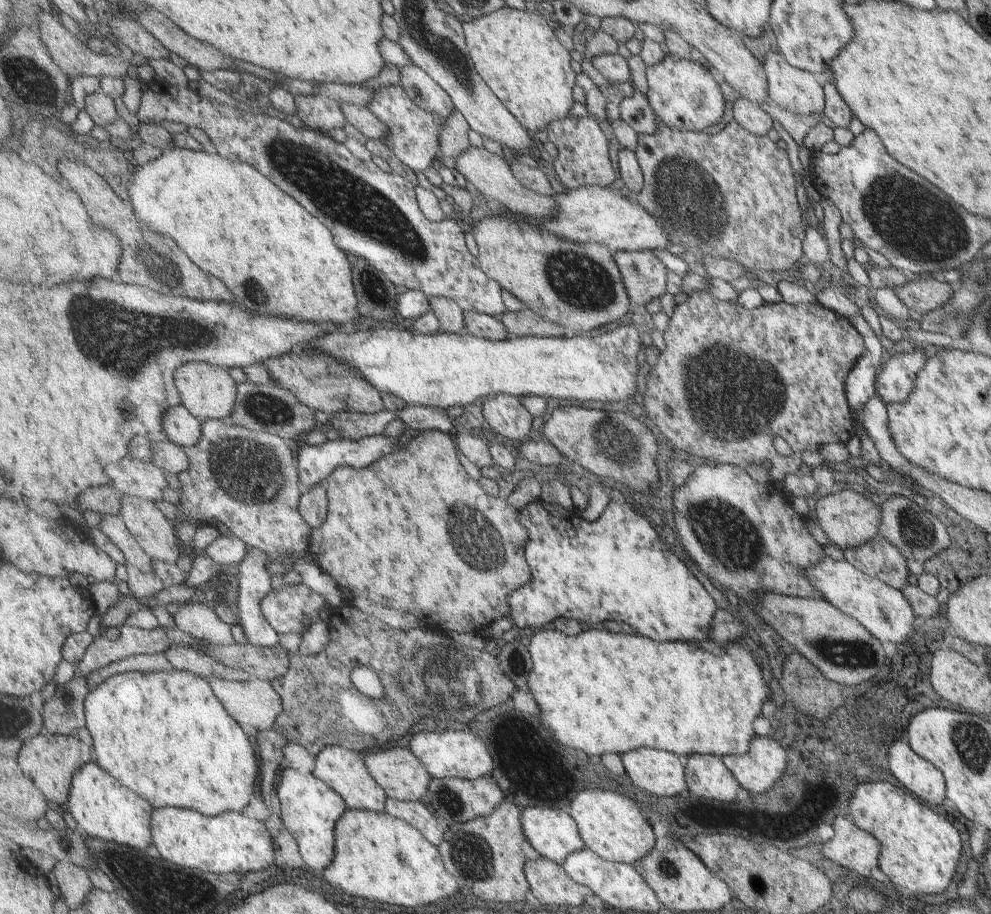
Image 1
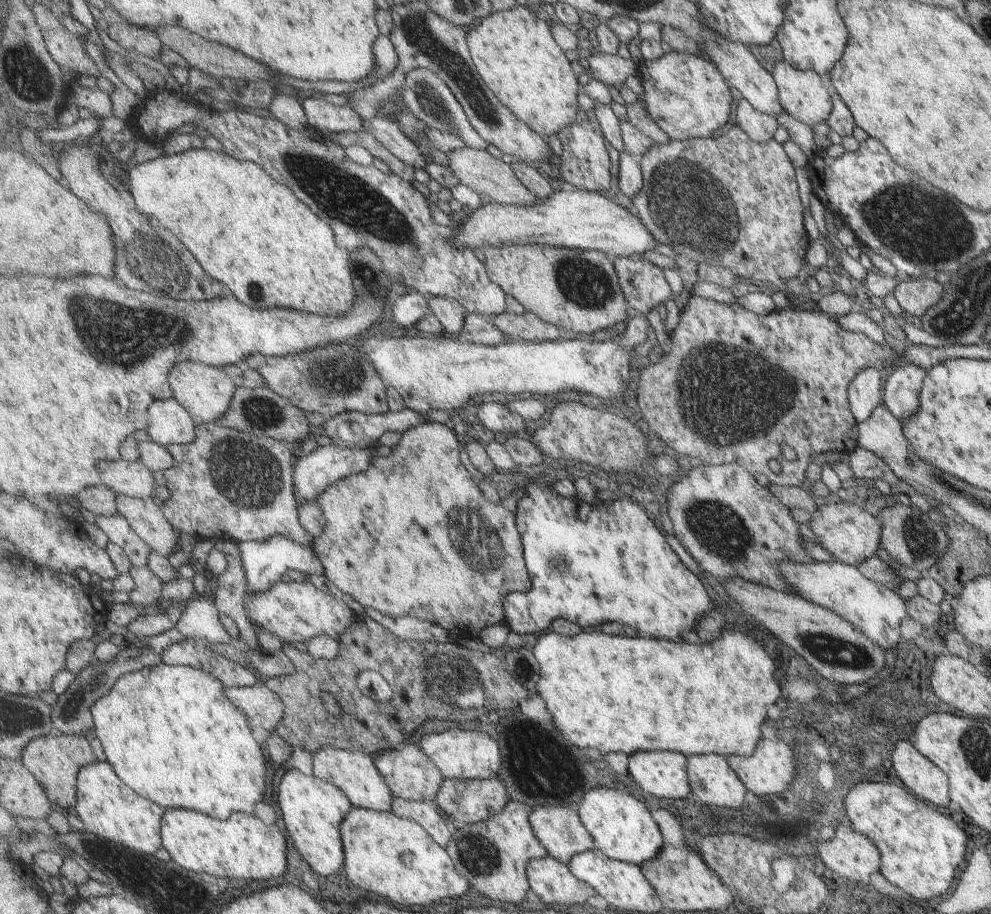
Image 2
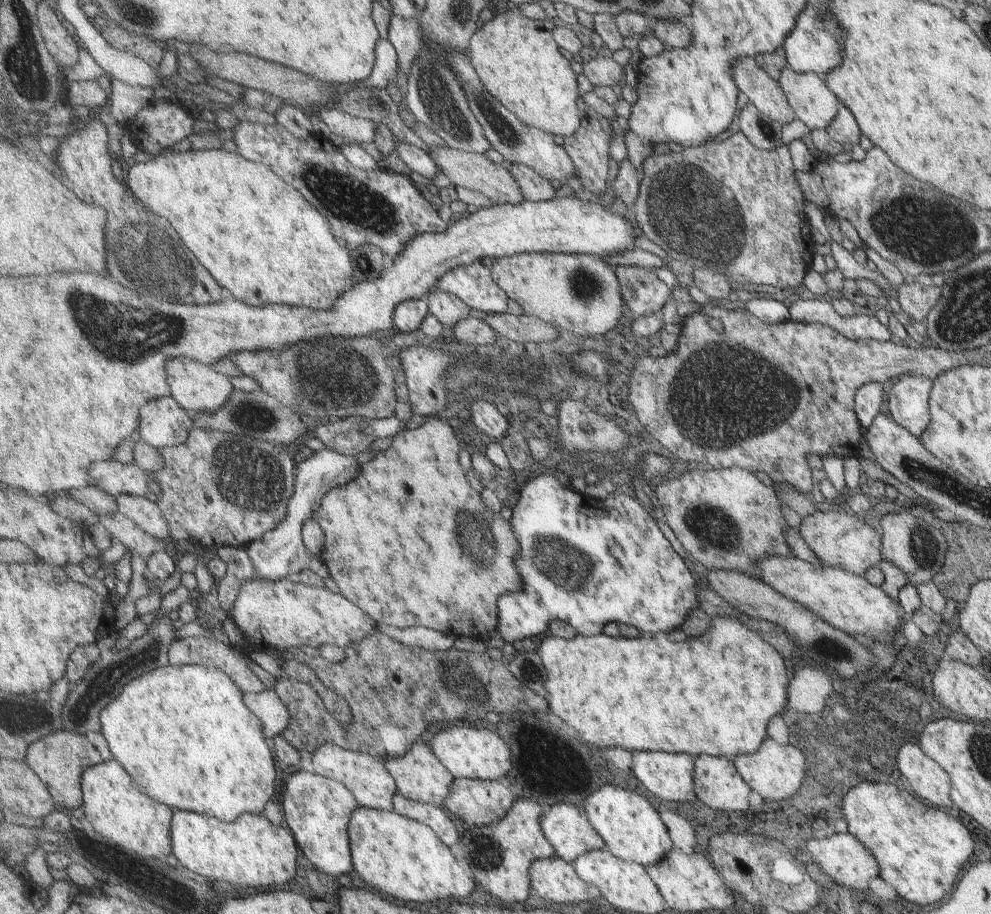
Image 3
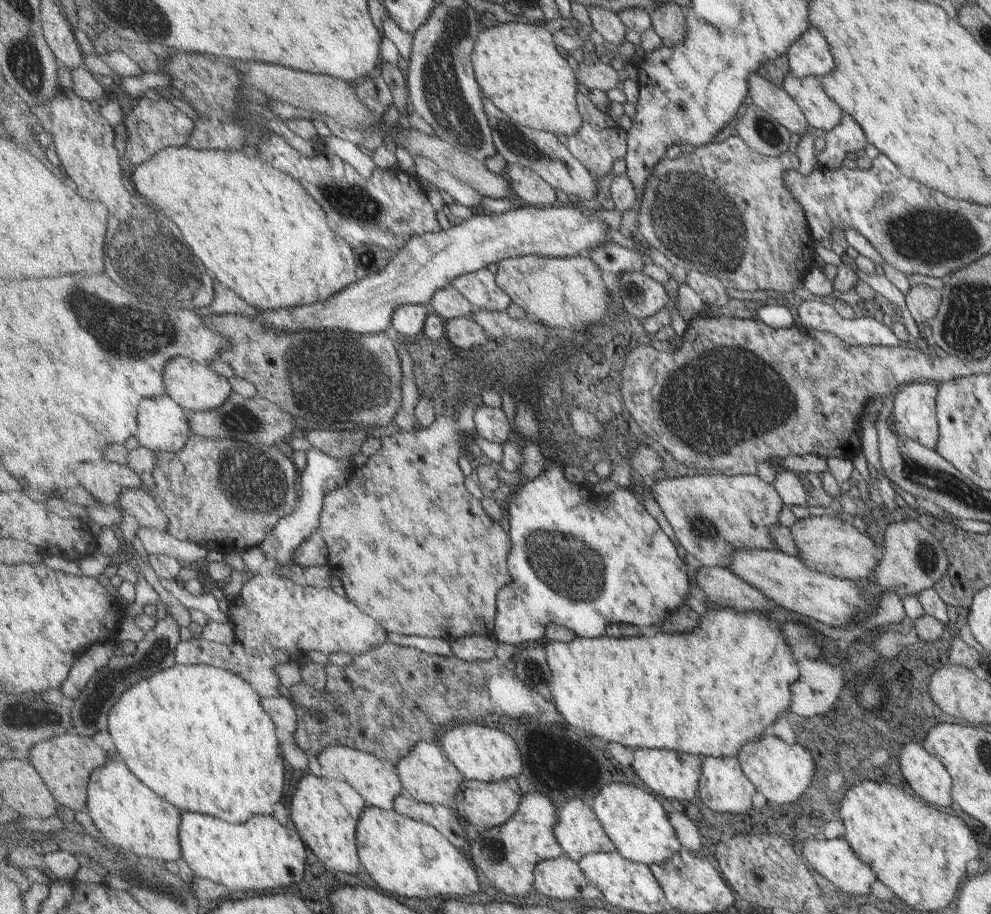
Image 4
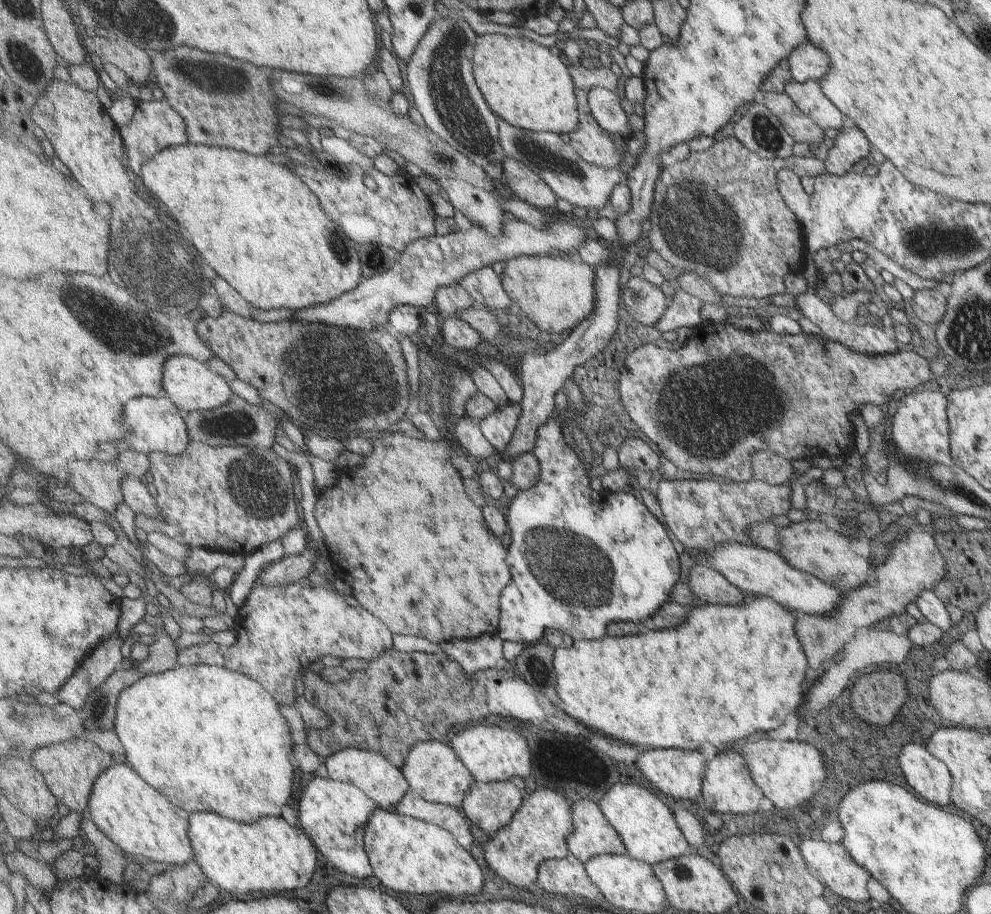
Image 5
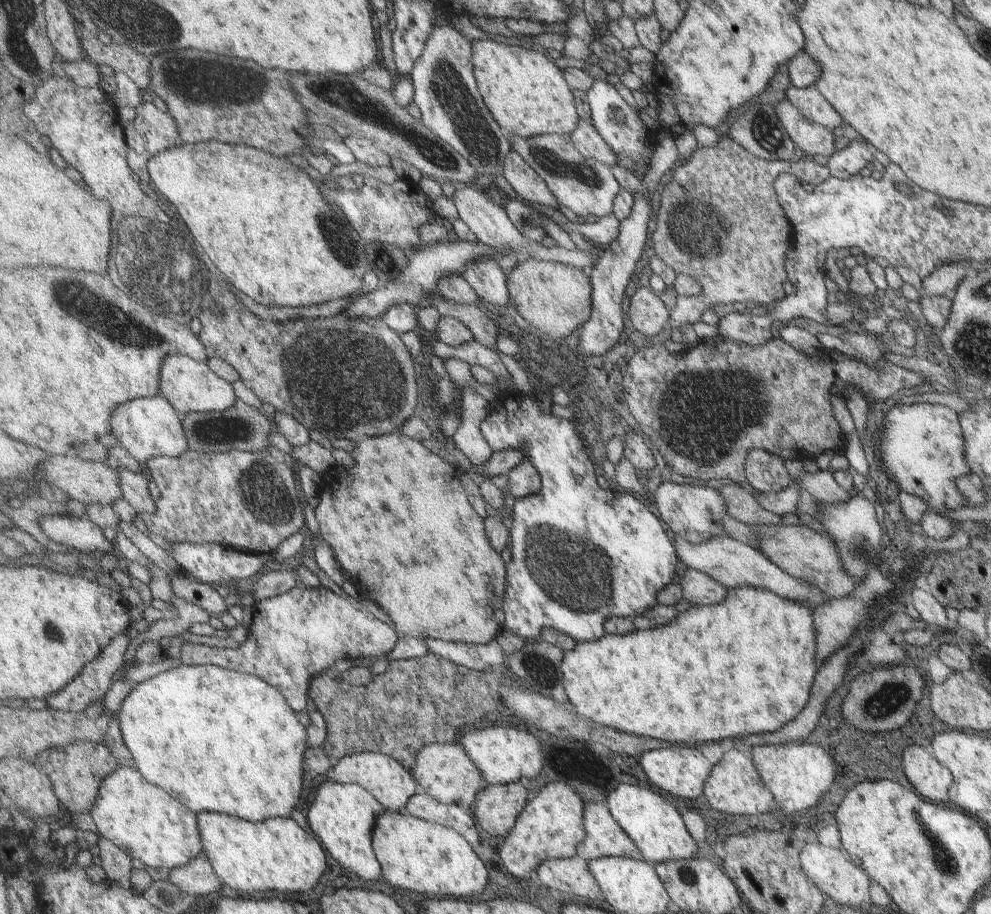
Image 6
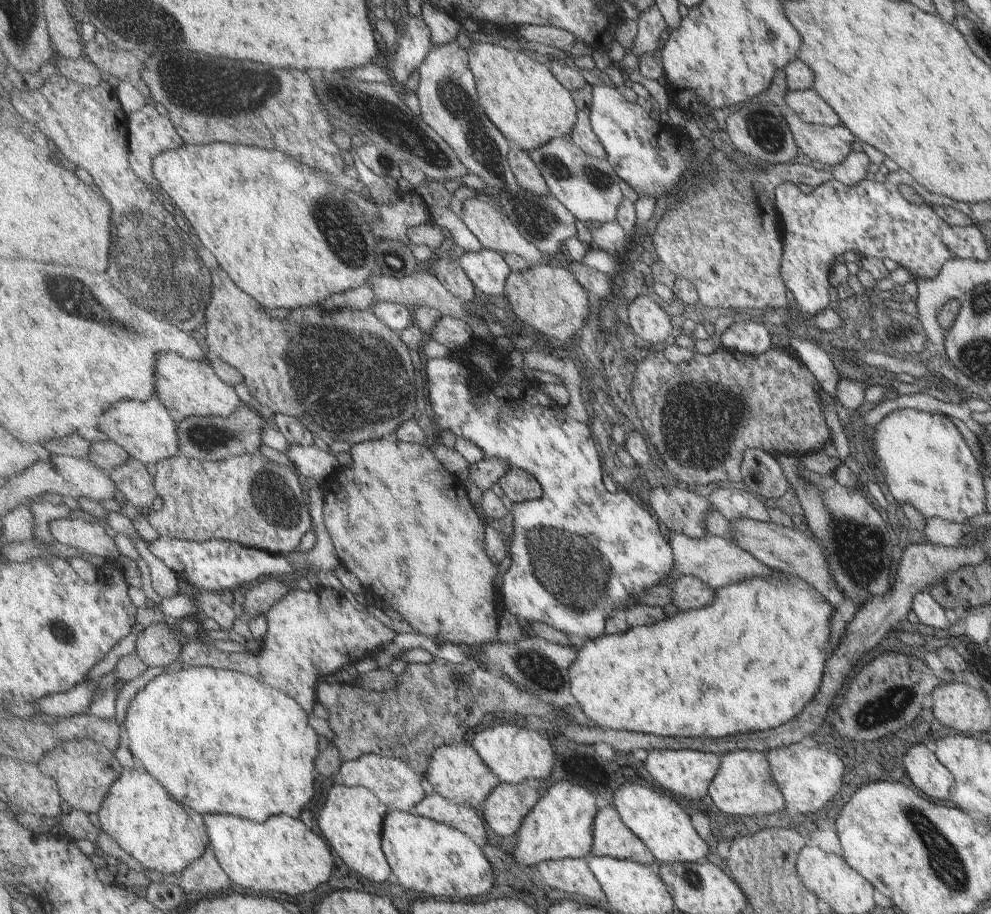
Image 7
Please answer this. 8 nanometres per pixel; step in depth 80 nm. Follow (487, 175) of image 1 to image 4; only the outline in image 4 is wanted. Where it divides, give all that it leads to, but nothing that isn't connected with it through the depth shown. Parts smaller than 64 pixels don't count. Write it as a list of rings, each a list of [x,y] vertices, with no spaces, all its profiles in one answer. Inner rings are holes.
[[[409,128],[409,130],[397,132],[395,139],[396,144],[407,150],[410,155],[415,156],[415,158],[417,156],[425,156],[425,158],[433,160],[441,170],[446,170],[447,173],[455,176],[455,178],[470,184],[475,192],[479,190],[484,196],[504,199],[506,196],[509,196],[511,191],[514,191],[511,182],[507,183],[507,180],[501,174],[488,170],[485,164],[483,164],[483,160],[478,160],[475,156],[462,152],[455,145],[447,144],[445,140],[441,140],[441,138],[435,135],[429,136],[427,132],[419,132],[419,130]]]

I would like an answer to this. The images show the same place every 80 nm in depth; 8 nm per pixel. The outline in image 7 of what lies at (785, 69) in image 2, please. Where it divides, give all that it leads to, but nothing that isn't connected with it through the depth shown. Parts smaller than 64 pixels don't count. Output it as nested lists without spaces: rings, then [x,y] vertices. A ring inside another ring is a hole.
[[[813,89],[787,90],[784,94],[784,104],[805,123],[827,126],[841,124],[836,111]]]

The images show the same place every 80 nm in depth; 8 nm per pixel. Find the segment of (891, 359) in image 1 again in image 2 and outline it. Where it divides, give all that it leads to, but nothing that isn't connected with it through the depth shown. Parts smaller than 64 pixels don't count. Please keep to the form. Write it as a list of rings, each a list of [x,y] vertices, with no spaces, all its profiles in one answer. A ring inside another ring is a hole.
[[[909,363],[891,366],[891,374],[883,386],[883,401],[885,408],[898,420],[909,419],[917,410],[920,402],[920,388],[926,371]]]

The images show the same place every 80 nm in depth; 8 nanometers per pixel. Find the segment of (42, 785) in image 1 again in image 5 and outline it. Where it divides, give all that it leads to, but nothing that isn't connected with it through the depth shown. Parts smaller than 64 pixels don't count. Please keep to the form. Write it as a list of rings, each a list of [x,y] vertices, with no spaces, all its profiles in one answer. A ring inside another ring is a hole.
[[[85,736],[66,743],[52,744],[37,749],[33,754],[33,764],[44,774],[52,792],[69,811],[87,810],[96,780],[109,767],[117,765],[117,756],[113,756],[113,752],[105,752],[105,748],[99,748],[88,738]]]

